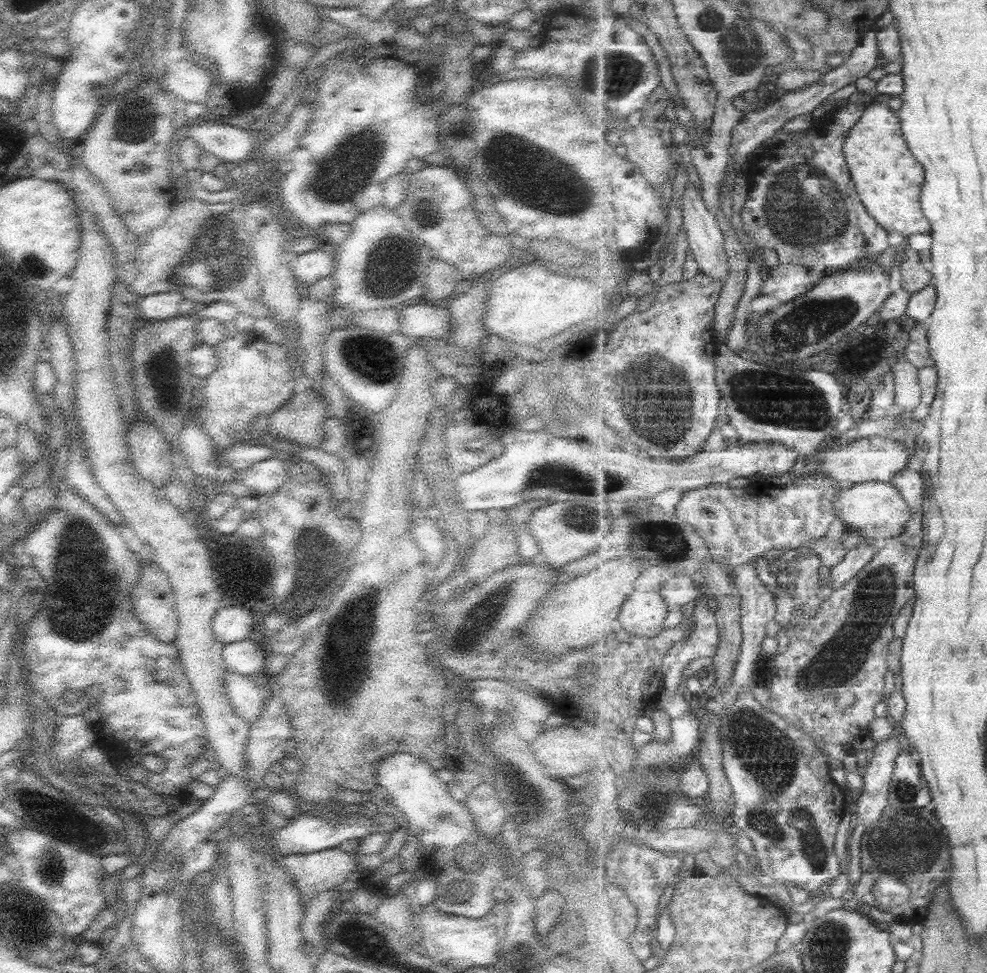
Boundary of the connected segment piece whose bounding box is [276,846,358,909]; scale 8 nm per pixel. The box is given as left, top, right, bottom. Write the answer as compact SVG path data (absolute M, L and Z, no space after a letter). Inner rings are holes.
M334 847L310 854L289 854L278 857L276 864L281 866L294 880L294 885L300 891L303 907L306 909L312 899L320 893L331 892L338 897L337 887L344 884L347 879L357 876L357 855L355 852L346 852L342 848Z

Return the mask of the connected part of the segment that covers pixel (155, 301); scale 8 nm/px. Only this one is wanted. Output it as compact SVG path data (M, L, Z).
M180 291L164 292L142 298L139 303L140 322L144 320L157 322L178 316L182 300L185 299Z

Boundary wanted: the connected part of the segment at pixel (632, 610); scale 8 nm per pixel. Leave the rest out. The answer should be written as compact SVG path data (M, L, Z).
M634 592L630 602L626 602L620 620L630 634L640 637L654 638L658 636L666 624L670 608L662 594L642 594Z

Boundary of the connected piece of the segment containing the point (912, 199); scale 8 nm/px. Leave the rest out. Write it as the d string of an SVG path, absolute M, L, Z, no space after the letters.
M877 102L867 104L860 122L846 141L845 153L866 208L882 226L906 238L933 232L933 224L922 204L922 188L927 172L913 150L910 150L899 112L892 110L889 105Z

